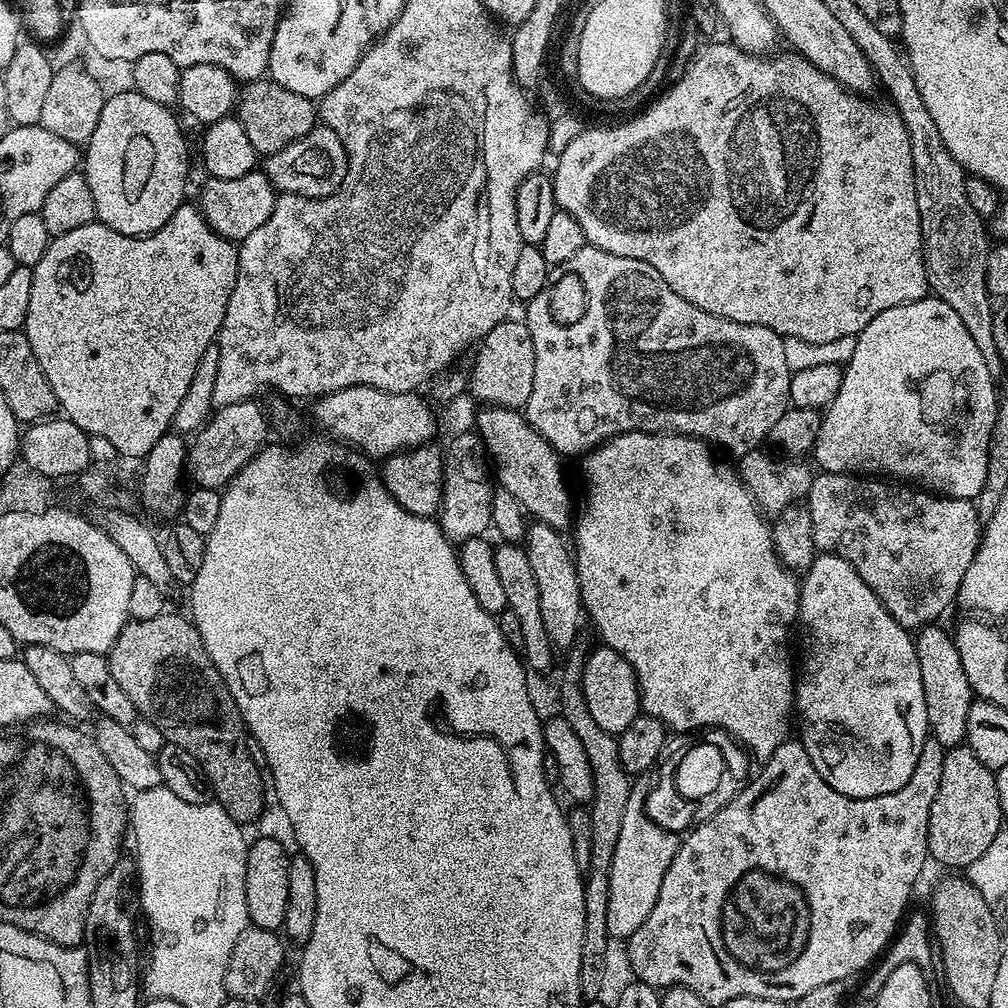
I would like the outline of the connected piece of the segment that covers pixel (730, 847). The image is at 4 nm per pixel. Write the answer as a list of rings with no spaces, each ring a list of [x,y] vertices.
[[[789,738],[782,741],[778,750],[774,750],[772,757],[763,761],[761,768],[764,769],[753,778],[752,788],[741,787],[709,820],[702,821],[688,837],[680,840],[680,848],[674,854],[674,862],[670,862],[670,870],[666,870],[662,878],[662,890],[658,890],[658,902],[654,902],[654,910],[650,910],[646,922],[642,922],[642,926],[638,926],[638,930],[634,930],[634,934],[627,937],[628,964],[636,975],[633,977],[639,983],[649,984],[657,990],[688,988],[710,1006],[722,1006],[734,998],[743,996],[799,1002],[806,994],[810,994],[810,990],[826,986],[826,982],[847,981],[848,976],[854,975],[855,972],[863,973],[895,937],[905,915],[904,907],[912,896],[912,887],[915,886],[924,863],[929,863],[930,806],[942,782],[945,751],[938,741],[931,738],[925,740],[922,754],[918,758],[918,766],[914,774],[910,774],[906,786],[890,794],[865,800],[852,800],[846,794],[838,794],[838,790],[827,784],[822,774],[818,774],[818,770],[814,770],[814,762],[810,762],[810,754],[806,754],[799,739]]]

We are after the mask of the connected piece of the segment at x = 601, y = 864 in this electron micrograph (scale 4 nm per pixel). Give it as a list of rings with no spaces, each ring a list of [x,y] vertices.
[[[573,646],[567,649],[568,661],[564,664],[564,681],[560,684],[560,708],[559,715],[570,722],[570,730],[578,734],[582,742],[582,747],[586,750],[586,759],[590,762],[590,774],[594,778],[594,794],[590,801],[590,815],[592,817],[592,841],[590,842],[590,866],[586,869],[584,876],[584,905],[586,906],[586,922],[584,923],[584,933],[582,934],[582,970],[578,970],[578,986],[580,995],[584,1000],[595,1000],[601,995],[604,988],[604,975],[608,972],[608,927],[606,918],[608,917],[608,899],[610,898],[610,870],[614,862],[614,846],[618,846],[618,833],[622,830],[622,814],[626,814],[626,798],[630,798],[630,776],[624,771],[623,764],[619,760],[619,742],[617,737],[611,732],[602,730],[598,722],[594,722],[594,714],[590,714],[590,706],[586,706],[586,698],[581,680],[584,674],[584,662],[586,659],[585,649]]]

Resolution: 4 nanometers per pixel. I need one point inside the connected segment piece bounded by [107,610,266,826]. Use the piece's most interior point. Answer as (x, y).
(161, 662)

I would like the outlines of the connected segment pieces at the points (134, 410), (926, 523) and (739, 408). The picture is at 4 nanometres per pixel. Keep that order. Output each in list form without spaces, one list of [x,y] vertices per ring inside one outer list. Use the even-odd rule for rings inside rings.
[[[185,202],[158,231],[148,236],[127,236],[102,223],[93,222],[86,226],[78,226],[78,230],[70,230],[70,234],[62,234],[49,239],[46,254],[42,254],[42,262],[32,269],[32,285],[30,286],[30,310],[26,310],[26,322],[22,331],[29,339],[30,347],[42,366],[46,381],[50,382],[50,390],[54,390],[59,411],[67,419],[73,420],[82,431],[89,436],[101,436],[116,448],[121,457],[147,456],[150,446],[162,438],[173,427],[175,411],[182,403],[190,382],[194,382],[194,370],[198,370],[198,362],[202,362],[202,354],[210,345],[217,343],[222,318],[226,314],[226,302],[230,302],[230,294],[234,290],[234,282],[238,274],[240,257],[235,243],[219,236],[206,222],[195,203]]]
[[[821,471],[819,475],[813,479],[806,493],[812,541],[817,549],[850,562],[862,582],[874,590],[884,609],[903,628],[919,630],[925,624],[939,621],[939,616],[948,607],[953,607],[962,578],[966,578],[966,570],[970,570],[970,562],[976,557],[980,545],[982,525],[975,503],[971,500],[953,500],[950,496],[885,482],[880,478],[865,478],[860,474]]]
[[[586,246],[578,250],[574,258],[555,269],[542,294],[527,301],[526,308],[526,323],[534,346],[534,387],[530,389],[530,398],[522,411],[527,416],[530,426],[538,430],[538,434],[542,434],[542,438],[546,438],[548,445],[560,453],[561,457],[583,457],[591,453],[593,448],[600,447],[605,440],[621,436],[623,432],[655,432],[695,436],[697,440],[703,440],[717,449],[725,448],[726,451],[733,452],[733,457],[739,458],[747,452],[757,451],[763,445],[760,443],[771,435],[774,422],[778,422],[778,418],[782,418],[782,414],[790,407],[788,395],[793,371],[789,368],[784,354],[785,337],[779,336],[766,326],[727,320],[686,302],[686,298],[674,294],[674,290],[670,290],[670,286],[662,282],[662,274],[658,274],[658,270],[654,270],[654,266],[646,262],[638,262],[634,258]]]

